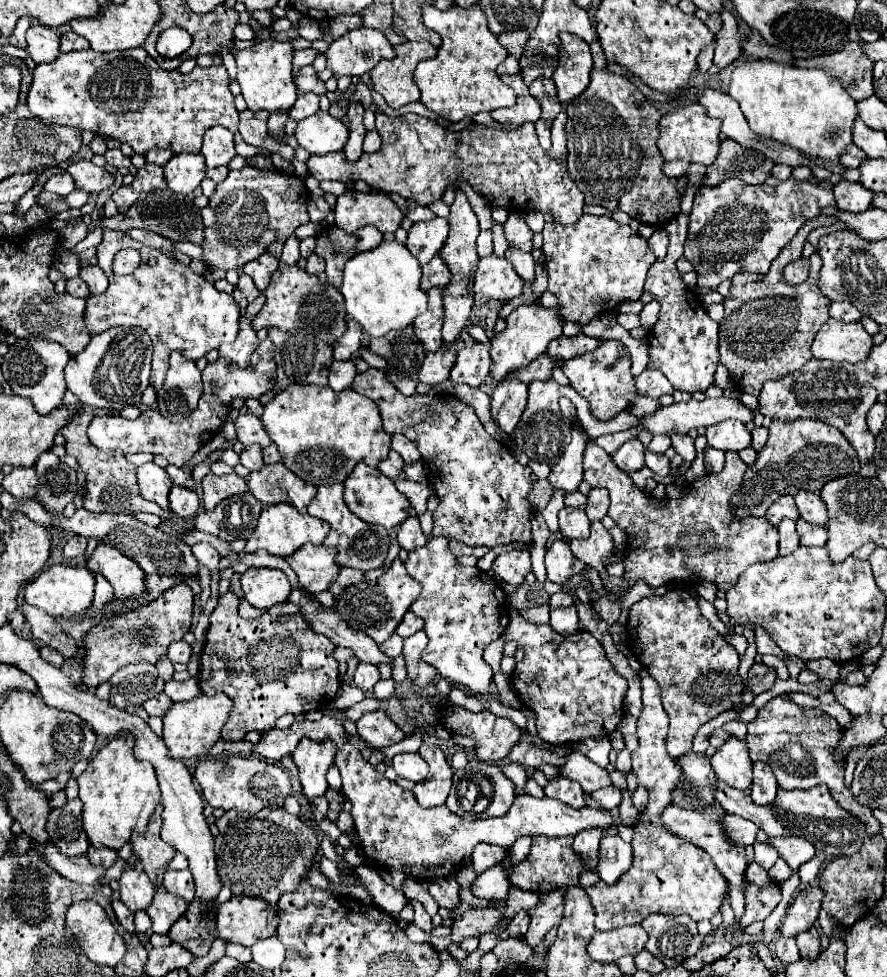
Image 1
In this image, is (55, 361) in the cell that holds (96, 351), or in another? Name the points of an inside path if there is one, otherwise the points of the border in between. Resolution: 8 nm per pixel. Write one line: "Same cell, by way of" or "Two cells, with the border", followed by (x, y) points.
Two cells, with the border (66, 390), (64, 369), (67, 365), (67, 362), (69, 361), (70, 356)

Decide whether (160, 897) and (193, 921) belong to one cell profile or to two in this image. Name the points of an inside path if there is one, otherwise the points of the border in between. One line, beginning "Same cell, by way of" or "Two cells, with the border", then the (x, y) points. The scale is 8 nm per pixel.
Two cells, with the border (167, 935), (173, 924), (180, 920), (181, 916), (185, 915), (188, 903)

